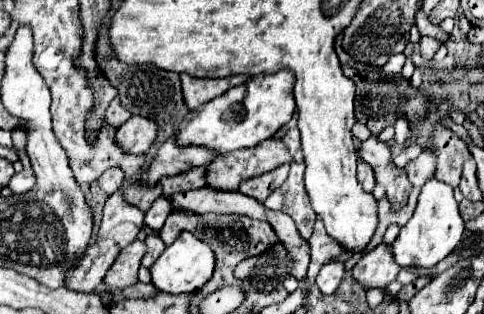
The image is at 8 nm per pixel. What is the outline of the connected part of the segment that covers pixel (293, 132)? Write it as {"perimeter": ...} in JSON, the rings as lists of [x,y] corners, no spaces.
{"perimeter":[[[297,128],[287,130],[287,132],[285,132],[285,136],[283,136],[281,140],[283,140],[283,144],[291,150],[293,158],[295,158],[297,162],[301,162],[301,160],[303,160],[303,156],[301,156],[301,140],[299,140],[299,130],[297,130]]]}

